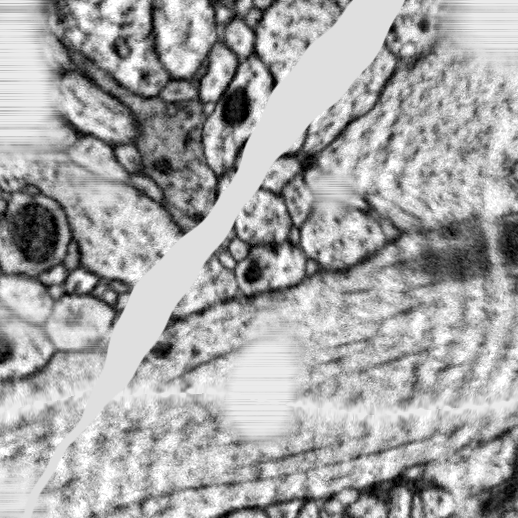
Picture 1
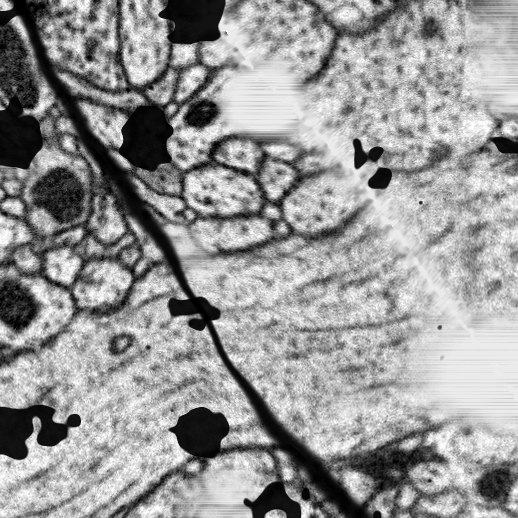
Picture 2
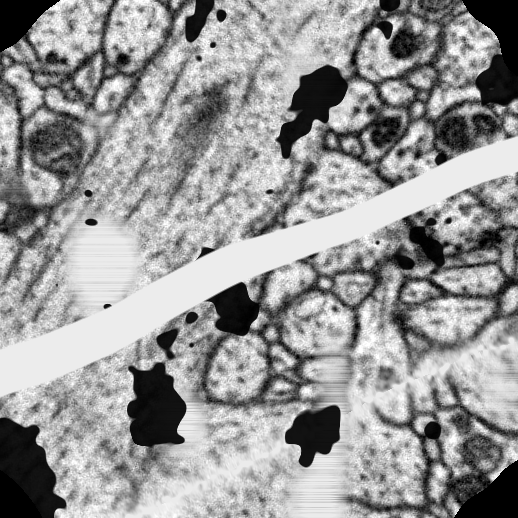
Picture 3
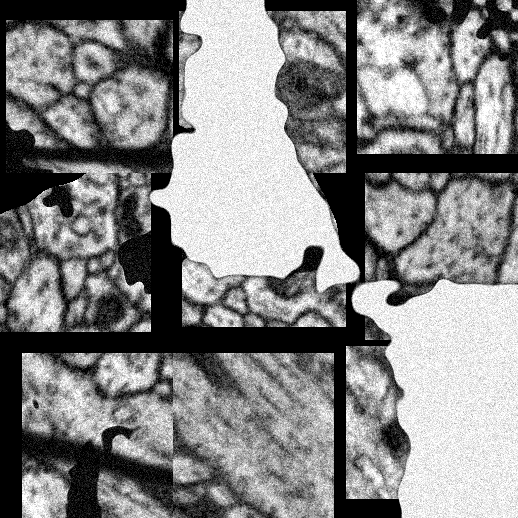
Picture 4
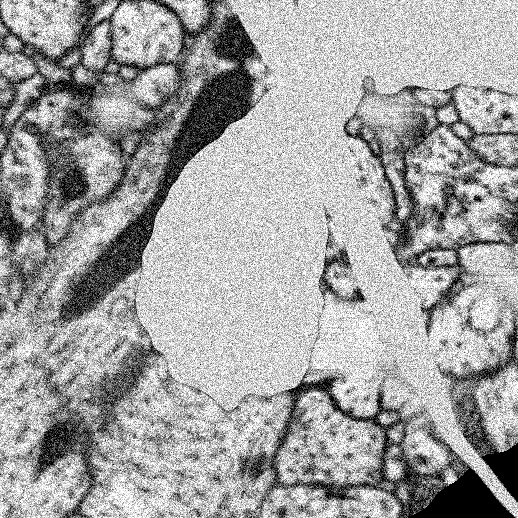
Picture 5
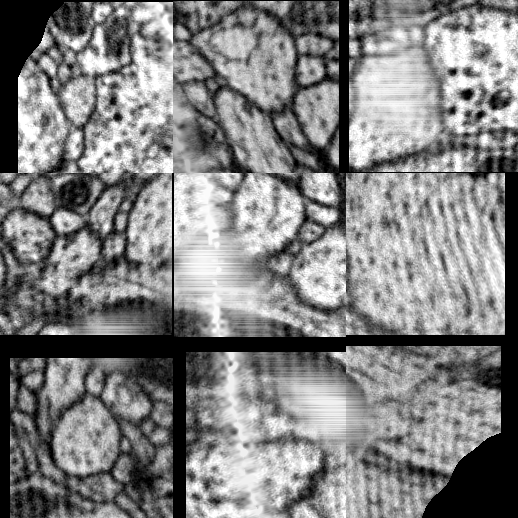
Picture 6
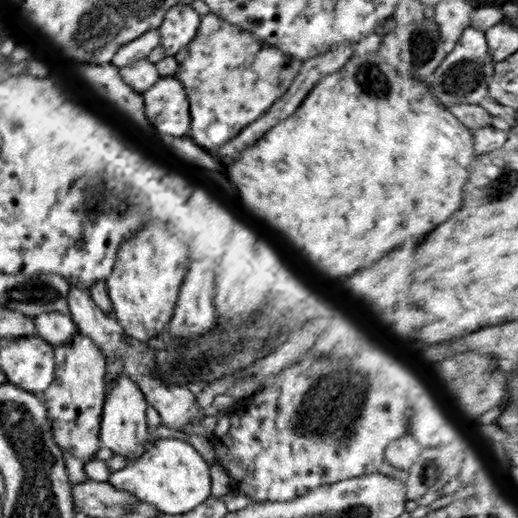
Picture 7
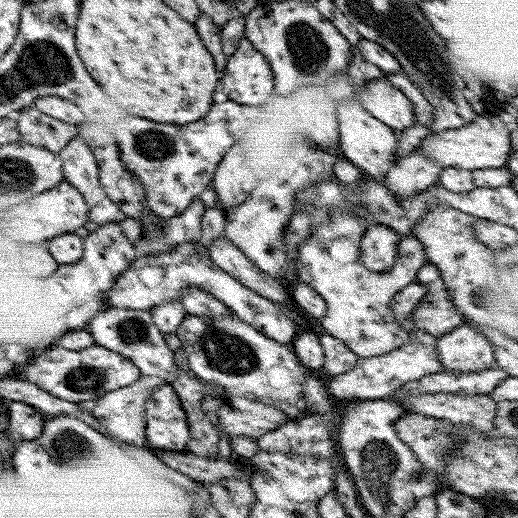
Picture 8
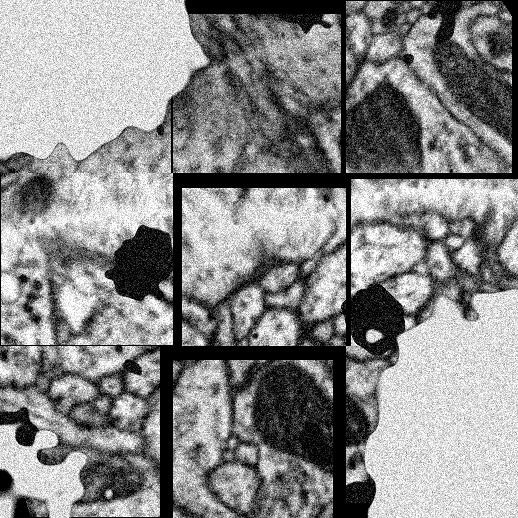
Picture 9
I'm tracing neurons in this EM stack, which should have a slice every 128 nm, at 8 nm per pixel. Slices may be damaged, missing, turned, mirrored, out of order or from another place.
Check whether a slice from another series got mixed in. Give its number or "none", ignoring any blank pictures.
8

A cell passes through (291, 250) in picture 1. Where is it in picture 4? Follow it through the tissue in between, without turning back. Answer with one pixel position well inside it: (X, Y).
(71, 120)

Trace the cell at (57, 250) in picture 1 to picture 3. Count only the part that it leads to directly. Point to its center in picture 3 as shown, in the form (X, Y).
(473, 133)

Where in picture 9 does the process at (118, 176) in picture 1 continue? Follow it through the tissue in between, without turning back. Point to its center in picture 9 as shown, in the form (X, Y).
(235, 483)

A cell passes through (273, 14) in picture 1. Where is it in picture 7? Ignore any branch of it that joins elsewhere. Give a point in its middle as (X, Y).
(225, 98)

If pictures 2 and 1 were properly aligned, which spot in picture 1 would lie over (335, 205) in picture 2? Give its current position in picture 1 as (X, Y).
(348, 250)

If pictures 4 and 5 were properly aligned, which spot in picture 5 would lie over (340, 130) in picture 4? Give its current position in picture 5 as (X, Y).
(19, 183)

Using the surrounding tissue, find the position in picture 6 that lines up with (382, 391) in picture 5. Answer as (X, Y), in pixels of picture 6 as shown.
(308, 86)

